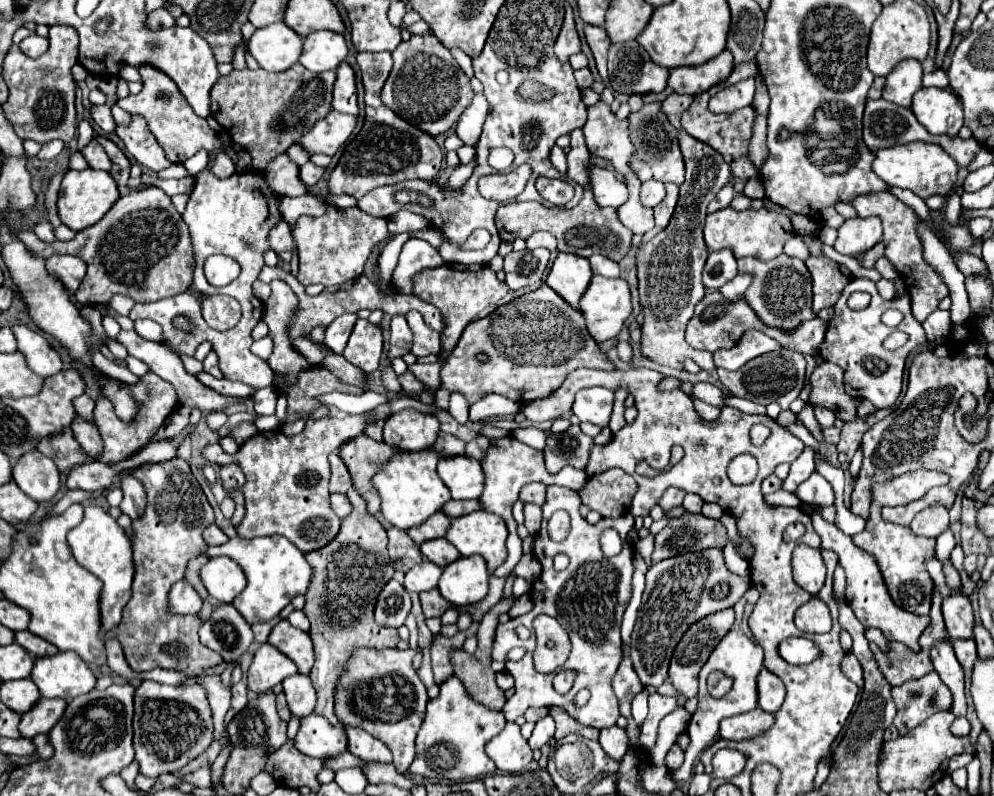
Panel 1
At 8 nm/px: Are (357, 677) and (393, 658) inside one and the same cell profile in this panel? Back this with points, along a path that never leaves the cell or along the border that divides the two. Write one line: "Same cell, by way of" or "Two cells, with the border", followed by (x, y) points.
Same cell, by way of (374, 672)

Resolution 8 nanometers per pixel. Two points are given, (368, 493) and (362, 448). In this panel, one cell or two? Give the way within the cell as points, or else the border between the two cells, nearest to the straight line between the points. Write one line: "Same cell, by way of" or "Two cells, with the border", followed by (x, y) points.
Same cell, by way of (362, 471)

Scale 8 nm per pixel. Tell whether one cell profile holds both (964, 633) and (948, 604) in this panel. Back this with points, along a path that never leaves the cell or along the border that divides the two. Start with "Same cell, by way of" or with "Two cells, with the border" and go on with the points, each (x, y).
Same cell, by way of (956, 619)

